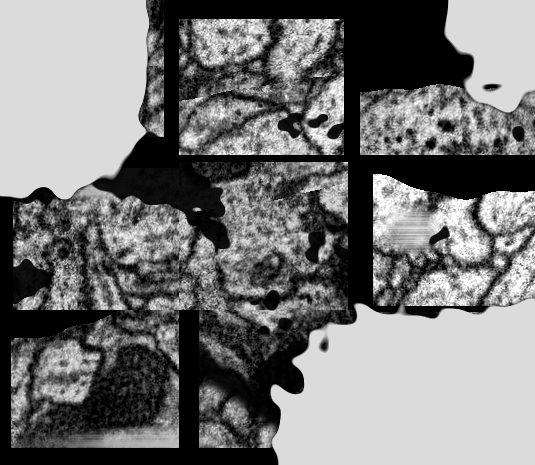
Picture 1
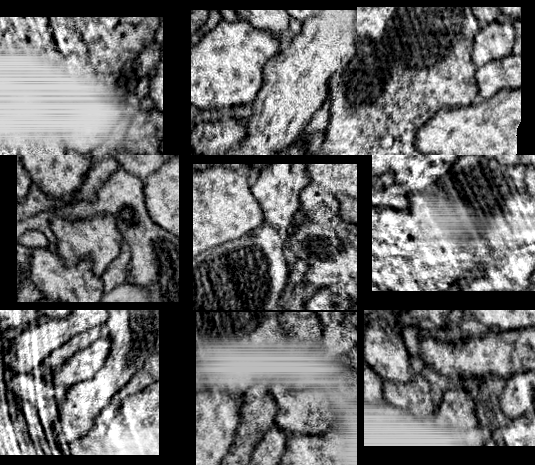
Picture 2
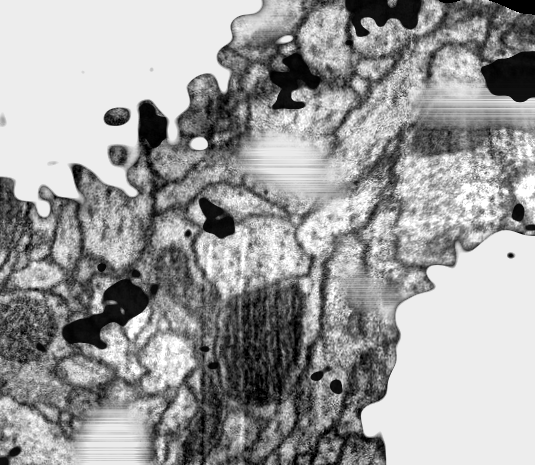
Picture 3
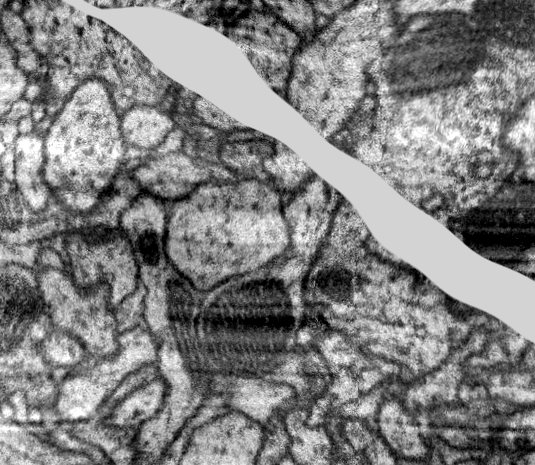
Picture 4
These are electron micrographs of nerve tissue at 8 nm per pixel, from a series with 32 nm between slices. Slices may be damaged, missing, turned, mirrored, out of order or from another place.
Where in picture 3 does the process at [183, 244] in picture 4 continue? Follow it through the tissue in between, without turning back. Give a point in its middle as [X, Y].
[261, 251]

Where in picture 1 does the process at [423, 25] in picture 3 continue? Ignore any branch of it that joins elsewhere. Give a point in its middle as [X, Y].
[518, 200]

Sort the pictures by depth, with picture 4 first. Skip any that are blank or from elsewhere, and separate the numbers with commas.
4, 2, 1, 3

